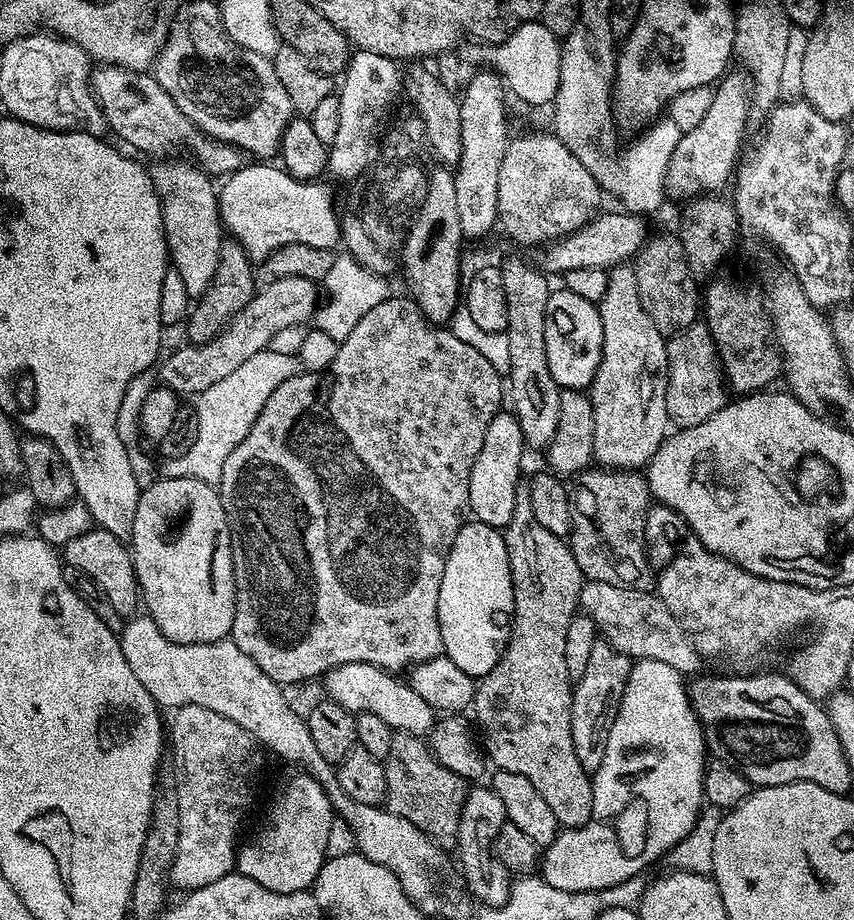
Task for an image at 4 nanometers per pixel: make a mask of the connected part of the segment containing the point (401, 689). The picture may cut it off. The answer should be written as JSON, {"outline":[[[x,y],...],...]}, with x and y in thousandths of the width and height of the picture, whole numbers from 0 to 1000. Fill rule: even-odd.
{"outline":[[[415,720],[389,726],[379,732],[377,742],[384,751],[381,752],[383,760],[396,763],[396,767],[415,776],[419,774],[439,776],[452,784],[452,789],[457,789],[463,797],[474,796],[500,801],[508,790],[508,780],[506,783],[508,771],[491,754],[485,754],[482,747],[472,738],[467,739],[468,737],[467,734],[437,722]]]}

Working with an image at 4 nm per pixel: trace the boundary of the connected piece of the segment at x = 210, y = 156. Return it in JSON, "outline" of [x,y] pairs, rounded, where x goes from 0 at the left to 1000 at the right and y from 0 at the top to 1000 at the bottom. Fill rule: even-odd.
{"outline":[[[117,70],[107,75],[105,86],[123,136],[152,160],[173,170],[183,170],[178,172],[206,172],[210,165],[221,165],[224,177],[249,193],[266,193],[286,182],[287,166],[273,157],[242,148],[231,135],[222,133],[222,128],[208,120],[204,107],[190,98],[181,82],[138,71]]]}

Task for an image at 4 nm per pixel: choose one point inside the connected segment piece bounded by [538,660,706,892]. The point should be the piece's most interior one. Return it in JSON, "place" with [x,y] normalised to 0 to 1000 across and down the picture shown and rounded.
{"place":[756,865]}

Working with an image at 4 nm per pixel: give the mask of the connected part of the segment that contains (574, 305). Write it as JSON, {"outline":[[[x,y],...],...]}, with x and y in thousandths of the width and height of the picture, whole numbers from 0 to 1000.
{"outline":[[[657,312],[656,317],[643,316],[639,328],[639,393],[644,393],[644,407],[649,407],[649,415],[657,423],[677,422],[687,423],[693,416],[696,407],[703,397],[705,385],[705,348],[703,336],[694,327],[680,324],[663,312]]]}

